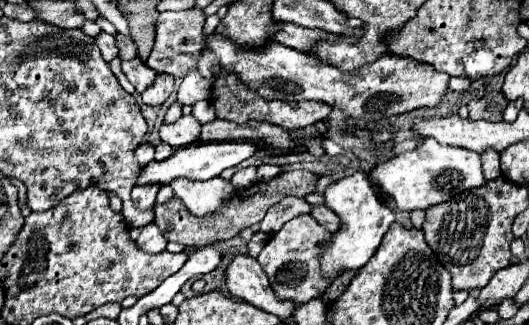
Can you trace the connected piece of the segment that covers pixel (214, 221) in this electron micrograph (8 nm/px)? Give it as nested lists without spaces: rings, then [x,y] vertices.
[[[286,171],[286,173],[280,173],[276,175],[274,179],[270,181],[258,181],[254,183],[252,187],[248,189],[240,189],[236,195],[232,195],[232,203],[222,211],[222,213],[216,213],[216,215],[210,215],[210,217],[196,217],[192,215],[190,211],[186,211],[186,207],[180,203],[180,199],[170,199],[166,203],[156,203],[152,207],[154,211],[154,223],[160,227],[160,231],[164,233],[164,237],[168,241],[174,241],[174,243],[180,243],[180,245],[208,245],[208,243],[214,243],[214,241],[222,241],[222,239],[230,239],[234,235],[238,235],[244,227],[250,227],[250,225],[256,225],[264,219],[266,211],[278,203],[282,197],[288,197],[288,195],[296,195],[296,197],[304,197],[306,193],[312,193],[314,191],[314,185],[316,185],[316,175],[308,173],[308,171]]]

